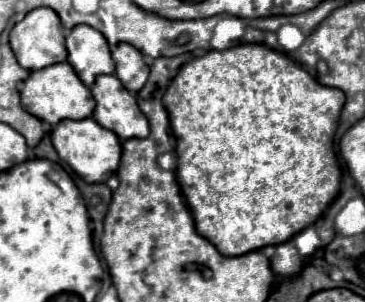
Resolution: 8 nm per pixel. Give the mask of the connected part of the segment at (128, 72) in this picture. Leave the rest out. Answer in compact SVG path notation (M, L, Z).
M118 43L118 45L112 47L112 59L116 63L116 73L114 75L120 77L122 85L128 91L138 93L144 87L144 83L148 79L148 73L150 73L150 69L144 61L144 55L128 43Z

